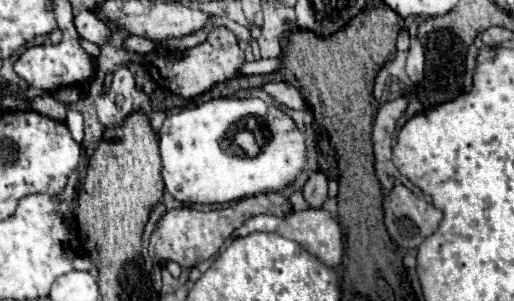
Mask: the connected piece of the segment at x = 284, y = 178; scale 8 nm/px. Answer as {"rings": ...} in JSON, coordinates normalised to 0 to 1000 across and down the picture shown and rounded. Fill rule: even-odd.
{"rings":[[[414,326],[387,352],[356,359],[344,379],[321,392],[317,439],[309,439],[309,492],[317,532],[313,578],[321,625],[340,664],[364,678],[438,678],[523,631],[539,638],[566,618],[597,545],[593,445],[578,425],[578,405],[547,359],[523,352],[508,326]],[[469,432],[484,432],[496,452],[504,512],[484,518],[469,485],[457,478],[457,452]]]}

